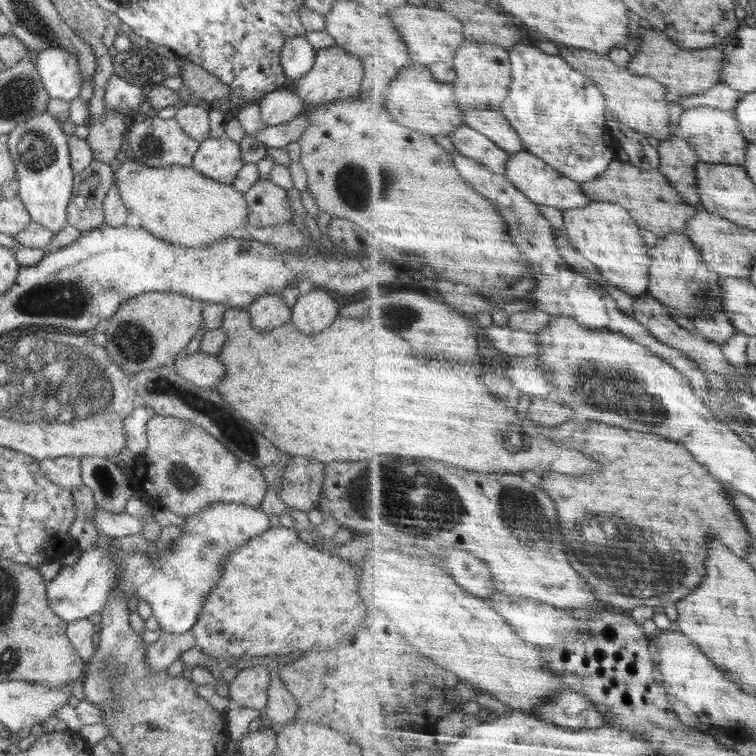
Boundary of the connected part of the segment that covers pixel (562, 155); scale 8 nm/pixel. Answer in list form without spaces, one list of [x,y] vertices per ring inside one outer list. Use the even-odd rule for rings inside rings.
[[[529,42],[511,50],[515,81],[501,108],[519,130],[527,150],[579,183],[595,181],[618,159],[618,140],[607,123],[607,97],[592,78],[559,55],[543,52]]]

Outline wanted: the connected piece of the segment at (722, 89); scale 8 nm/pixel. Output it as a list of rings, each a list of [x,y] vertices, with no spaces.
[[[722,82],[706,92],[676,100],[676,103],[687,110],[710,106],[720,110],[734,111],[737,110],[740,100],[744,97],[745,93]]]

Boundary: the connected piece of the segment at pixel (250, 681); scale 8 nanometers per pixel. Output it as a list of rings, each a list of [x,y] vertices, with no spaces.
[[[262,665],[238,670],[226,692],[233,706],[253,708],[260,712],[267,706],[270,684],[269,669]]]

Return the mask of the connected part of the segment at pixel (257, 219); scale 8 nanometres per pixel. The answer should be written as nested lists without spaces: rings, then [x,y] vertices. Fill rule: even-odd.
[[[270,177],[258,179],[244,192],[248,203],[248,220],[250,226],[278,226],[293,220],[293,211],[288,191],[274,184]]]

